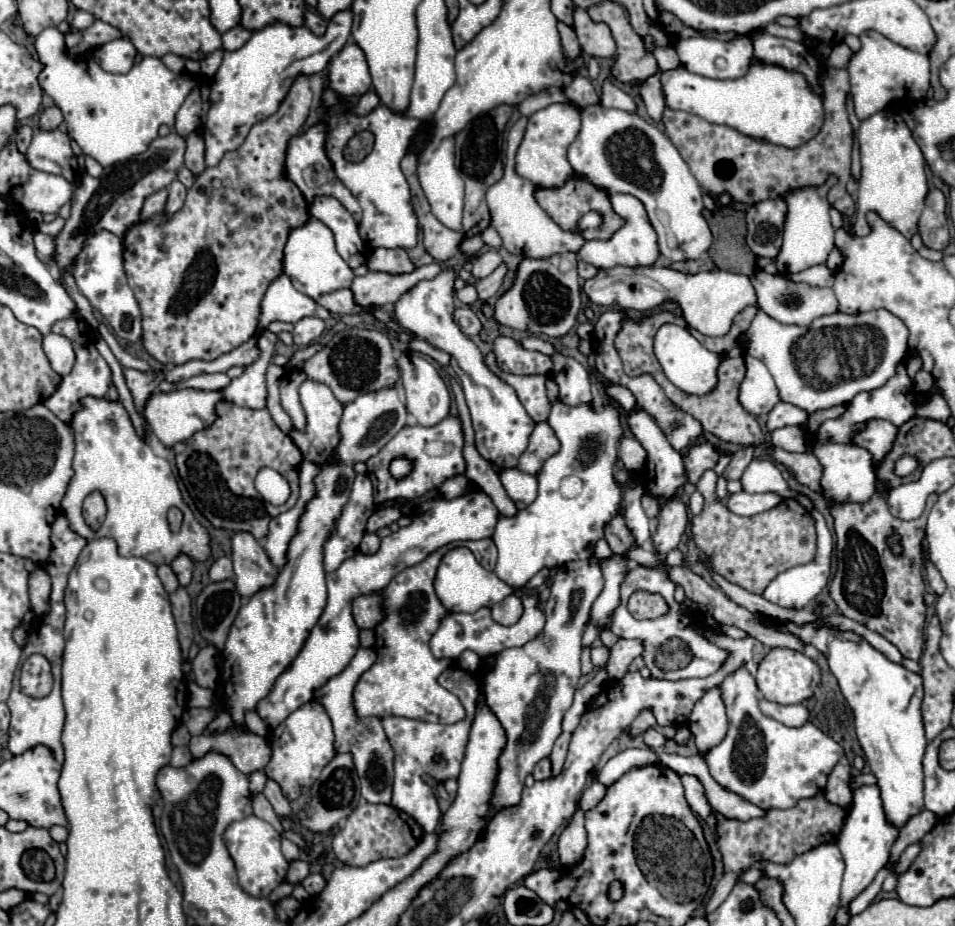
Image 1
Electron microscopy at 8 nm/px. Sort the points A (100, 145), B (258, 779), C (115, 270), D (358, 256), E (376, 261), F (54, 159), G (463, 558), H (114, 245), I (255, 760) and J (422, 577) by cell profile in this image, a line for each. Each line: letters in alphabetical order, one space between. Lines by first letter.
A
B
C H
D
E
F
G
I
J

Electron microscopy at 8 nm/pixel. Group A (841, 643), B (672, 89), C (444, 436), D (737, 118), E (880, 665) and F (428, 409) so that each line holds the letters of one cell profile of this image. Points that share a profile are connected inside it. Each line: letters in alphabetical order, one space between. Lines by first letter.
A E
B D
C
F

